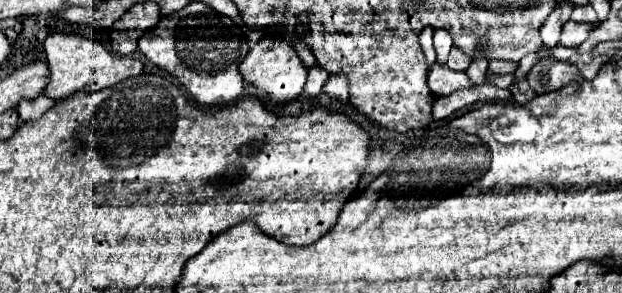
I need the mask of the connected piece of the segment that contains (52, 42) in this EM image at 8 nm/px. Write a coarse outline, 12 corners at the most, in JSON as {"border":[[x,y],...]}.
{"border":[[45,38],[51,80],[63,100],[139,76],[143,60],[111,54],[99,40]]}

